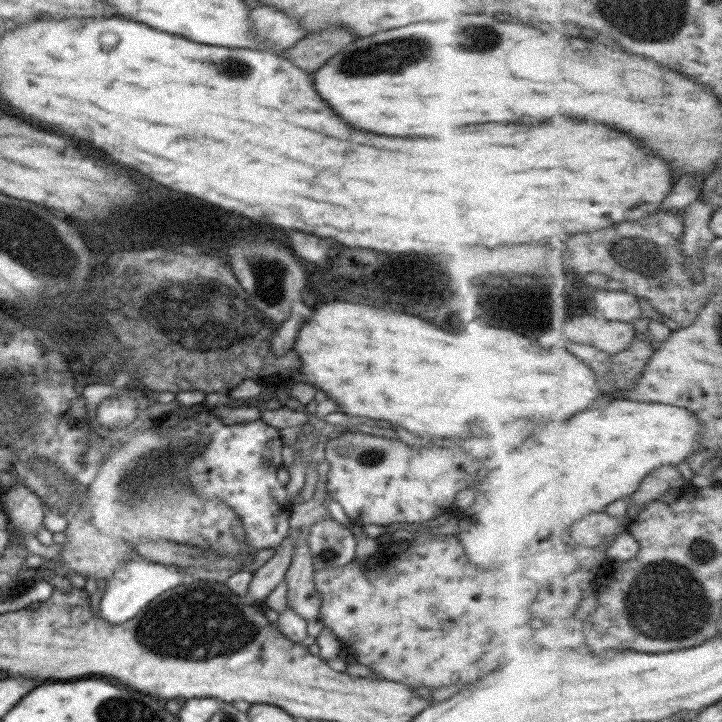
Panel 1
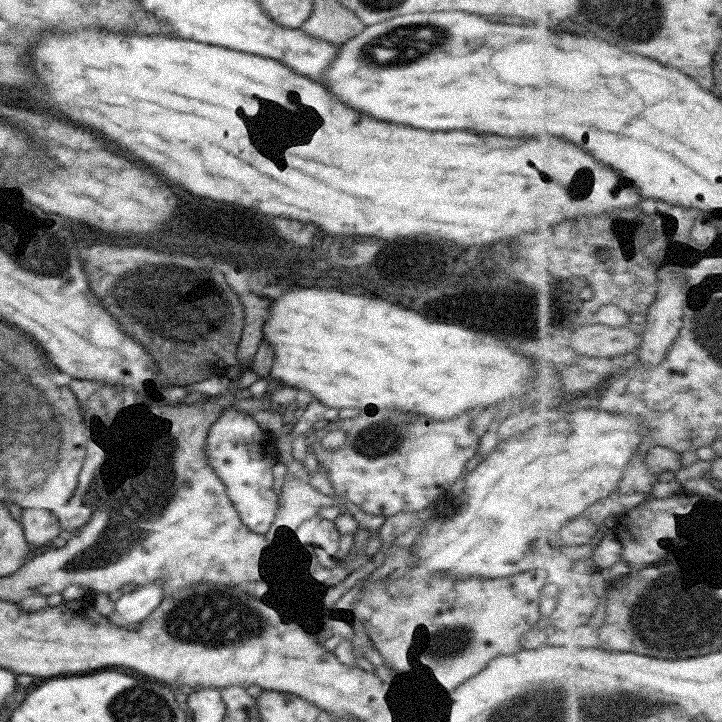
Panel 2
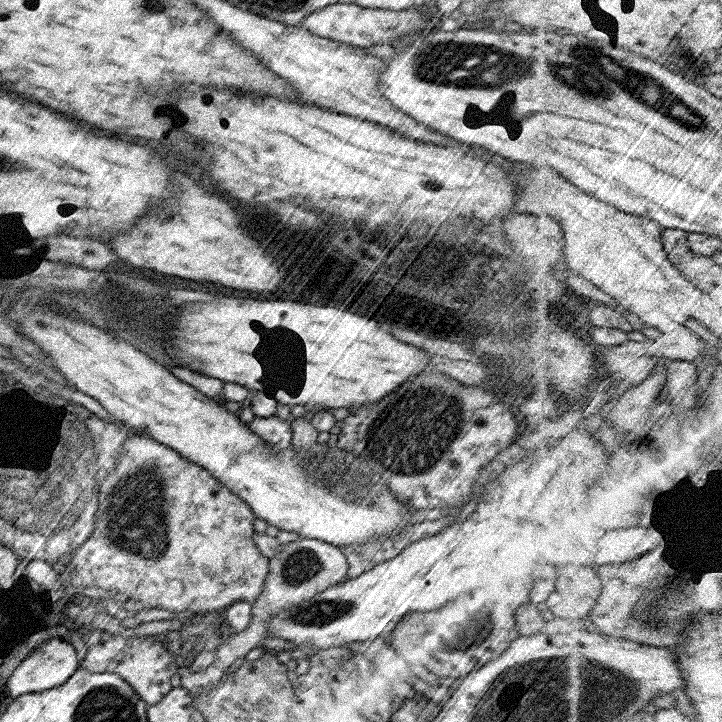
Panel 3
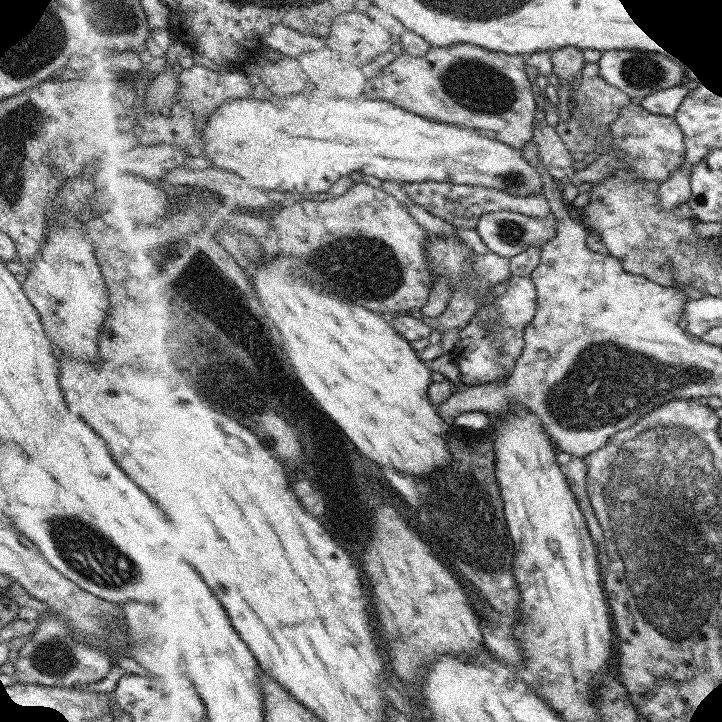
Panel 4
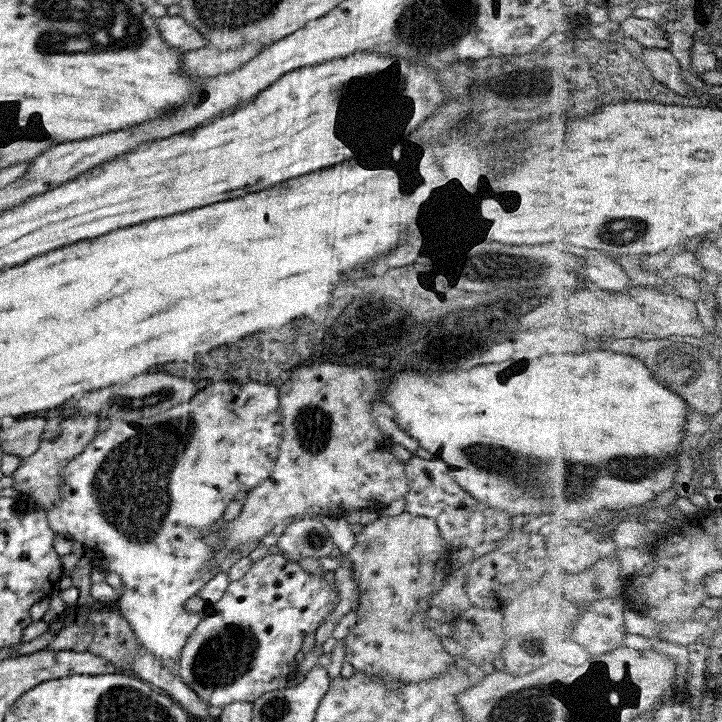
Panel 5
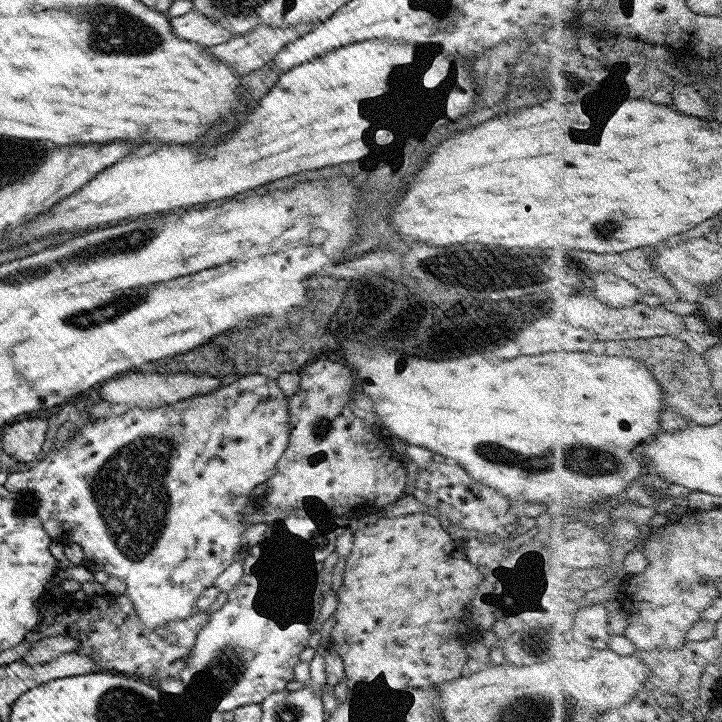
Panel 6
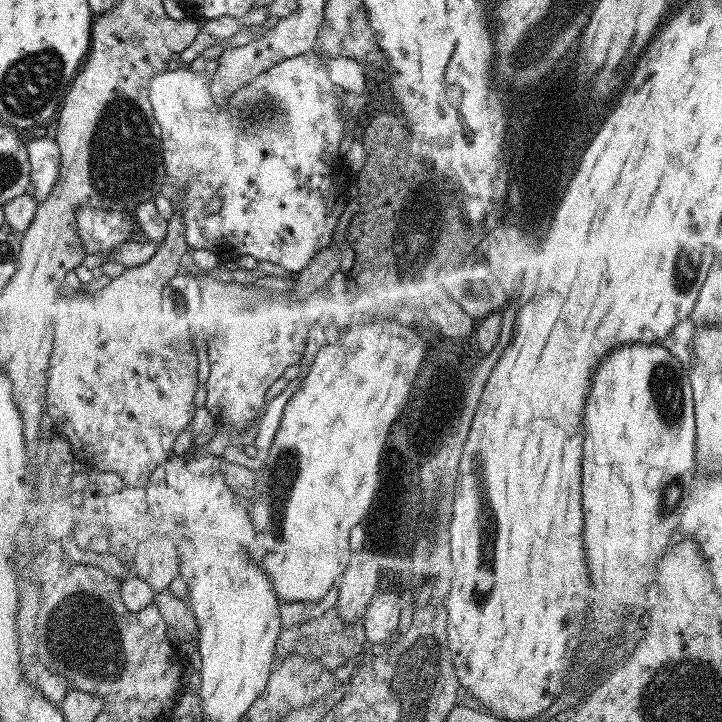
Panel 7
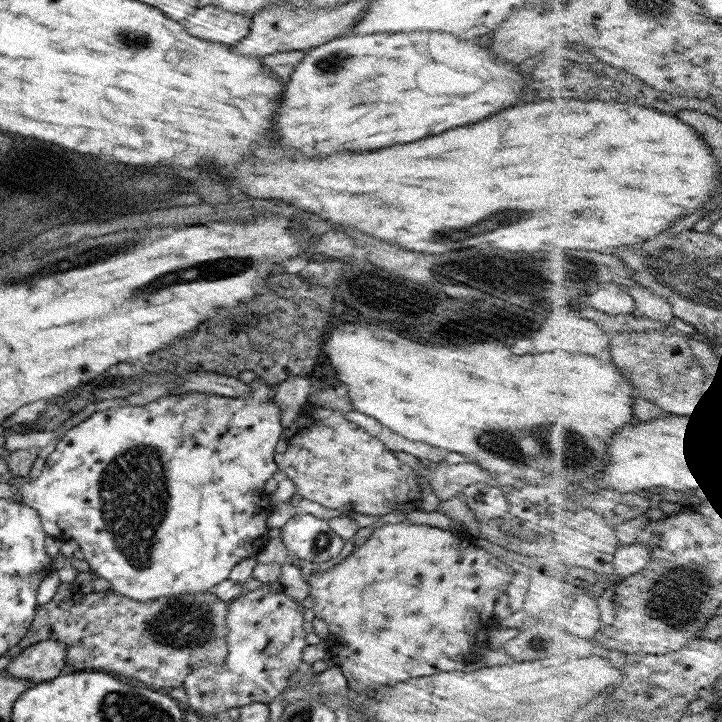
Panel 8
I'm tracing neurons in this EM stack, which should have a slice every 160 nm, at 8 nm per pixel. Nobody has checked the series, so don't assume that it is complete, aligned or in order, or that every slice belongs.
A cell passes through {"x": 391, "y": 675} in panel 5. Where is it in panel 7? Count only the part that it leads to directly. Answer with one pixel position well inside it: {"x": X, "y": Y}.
{"x": 123, "y": 376}

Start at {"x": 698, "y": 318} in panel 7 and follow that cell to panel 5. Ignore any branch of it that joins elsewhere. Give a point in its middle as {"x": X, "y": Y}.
{"x": 174, "y": 30}

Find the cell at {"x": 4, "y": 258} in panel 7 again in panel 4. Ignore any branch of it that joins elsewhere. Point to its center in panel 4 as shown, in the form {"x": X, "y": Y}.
{"x": 638, "y": 73}

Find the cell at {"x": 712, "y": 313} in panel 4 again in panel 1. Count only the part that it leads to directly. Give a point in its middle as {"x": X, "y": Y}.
{"x": 136, "y": 583}

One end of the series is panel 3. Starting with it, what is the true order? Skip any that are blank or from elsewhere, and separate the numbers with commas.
3, 4, 2, 1, 7, 8, 6, 5

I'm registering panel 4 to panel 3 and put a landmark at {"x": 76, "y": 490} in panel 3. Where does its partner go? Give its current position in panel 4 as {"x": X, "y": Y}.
{"x": 642, "y": 434}

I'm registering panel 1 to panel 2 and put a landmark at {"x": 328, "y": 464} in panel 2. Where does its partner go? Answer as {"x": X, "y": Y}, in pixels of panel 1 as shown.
{"x": 343, "y": 471}

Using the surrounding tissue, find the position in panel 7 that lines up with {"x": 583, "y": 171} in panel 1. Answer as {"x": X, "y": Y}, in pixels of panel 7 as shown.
{"x": 516, "y": 608}

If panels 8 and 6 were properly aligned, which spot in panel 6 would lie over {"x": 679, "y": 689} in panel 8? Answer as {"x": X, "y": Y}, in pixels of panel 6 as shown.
{"x": 679, "y": 689}

